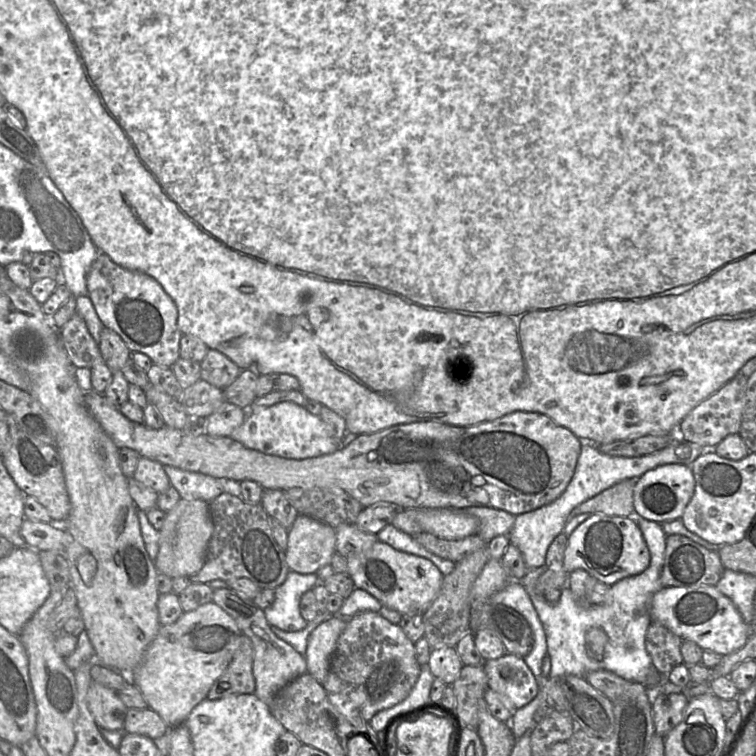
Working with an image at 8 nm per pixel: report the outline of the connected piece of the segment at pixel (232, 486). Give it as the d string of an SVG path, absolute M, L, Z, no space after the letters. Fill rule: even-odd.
M164 466L170 484L184 500L203 500L211 502L224 492L237 492L238 483L234 480L214 478L198 472Z

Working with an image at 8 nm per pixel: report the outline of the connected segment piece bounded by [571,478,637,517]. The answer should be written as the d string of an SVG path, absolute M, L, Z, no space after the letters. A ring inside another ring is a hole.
M637 478L620 481L598 495L579 504L571 512L571 517L589 513L608 516L634 517L634 486Z

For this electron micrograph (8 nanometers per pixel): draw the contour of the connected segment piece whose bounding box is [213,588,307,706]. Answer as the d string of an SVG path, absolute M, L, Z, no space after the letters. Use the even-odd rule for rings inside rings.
M215 589L213 602L228 613L236 622L243 635L253 643L254 694L268 706L275 694L293 679L307 672L305 656L297 652L290 644L280 639L271 629L263 609L251 599L230 589Z

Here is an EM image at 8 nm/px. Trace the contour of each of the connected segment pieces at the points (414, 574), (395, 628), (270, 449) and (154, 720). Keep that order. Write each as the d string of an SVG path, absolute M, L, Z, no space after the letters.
M377 541L367 551L346 558L348 575L356 588L363 589L380 601L382 606L405 615L424 615L437 598L444 575L429 560L398 551Z
M364 611L347 619L322 686L332 705L350 722L369 722L376 713L397 705L409 695L421 669L415 656L415 644L405 635L400 625L389 622L379 612Z
M283 401L272 406L253 406L247 411L243 424L232 433L230 438L247 448L288 459L306 459L331 454L343 444L335 439L318 415L313 415L305 407L290 401Z
M149 707L127 710L124 733L138 734L154 740L168 733L169 729L159 714Z

